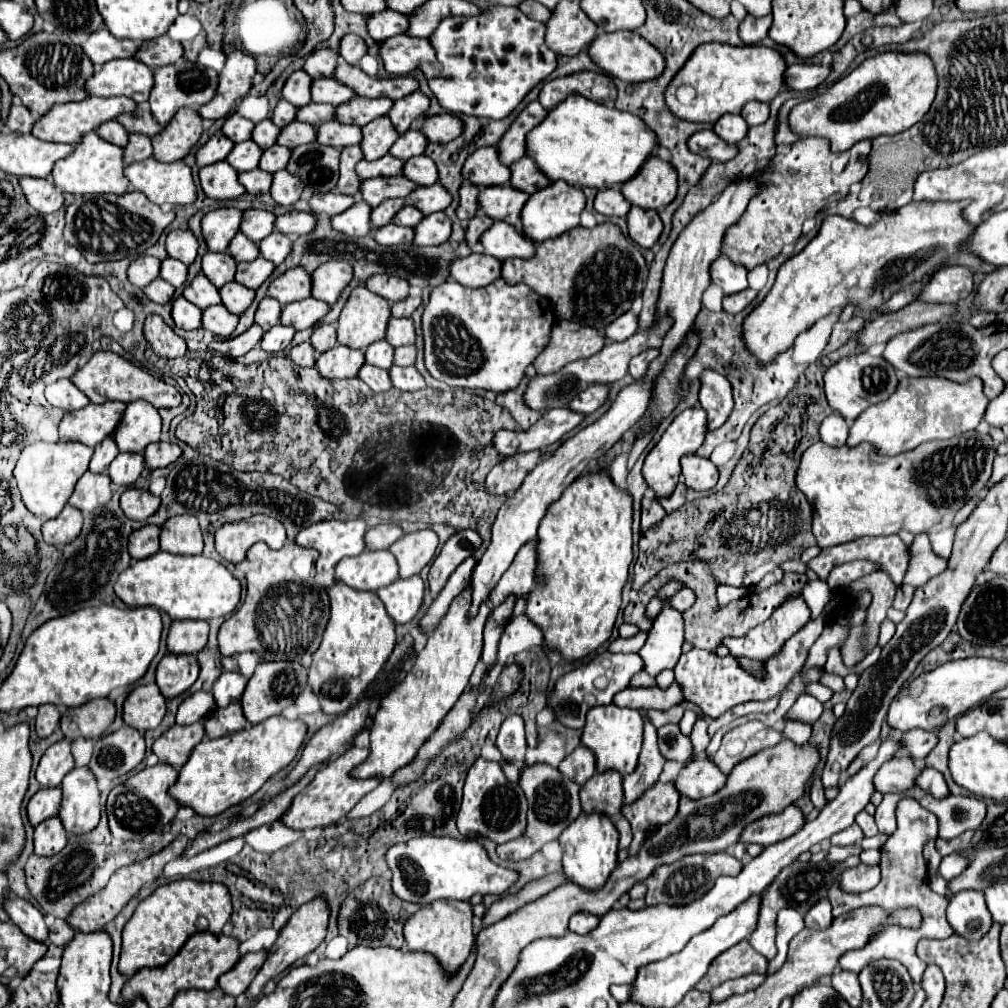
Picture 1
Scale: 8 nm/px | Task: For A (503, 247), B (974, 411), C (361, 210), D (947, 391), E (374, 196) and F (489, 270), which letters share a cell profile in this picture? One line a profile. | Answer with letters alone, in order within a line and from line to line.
A
B D
C
E
F

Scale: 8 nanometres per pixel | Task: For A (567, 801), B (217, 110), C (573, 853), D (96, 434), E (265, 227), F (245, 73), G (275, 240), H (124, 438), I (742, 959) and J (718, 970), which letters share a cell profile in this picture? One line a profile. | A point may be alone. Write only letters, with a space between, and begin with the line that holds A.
A
B F
C
D
E
G
H
I J

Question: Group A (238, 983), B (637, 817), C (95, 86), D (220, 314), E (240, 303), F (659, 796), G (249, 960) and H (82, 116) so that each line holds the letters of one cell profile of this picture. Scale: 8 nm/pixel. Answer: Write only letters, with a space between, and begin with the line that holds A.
A G
B F
C
D
E
H

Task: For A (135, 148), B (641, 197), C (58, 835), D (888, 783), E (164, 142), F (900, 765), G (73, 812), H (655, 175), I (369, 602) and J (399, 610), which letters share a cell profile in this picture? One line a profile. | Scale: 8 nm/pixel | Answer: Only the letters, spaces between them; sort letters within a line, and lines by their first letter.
A
B H
C
D F
E
G
I
J

